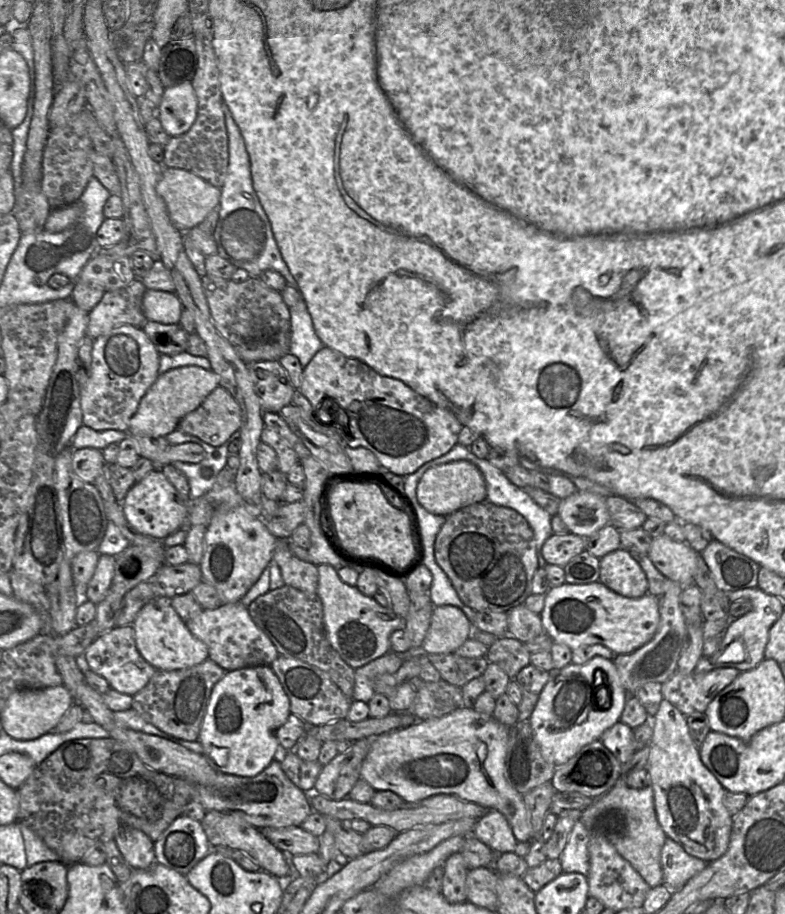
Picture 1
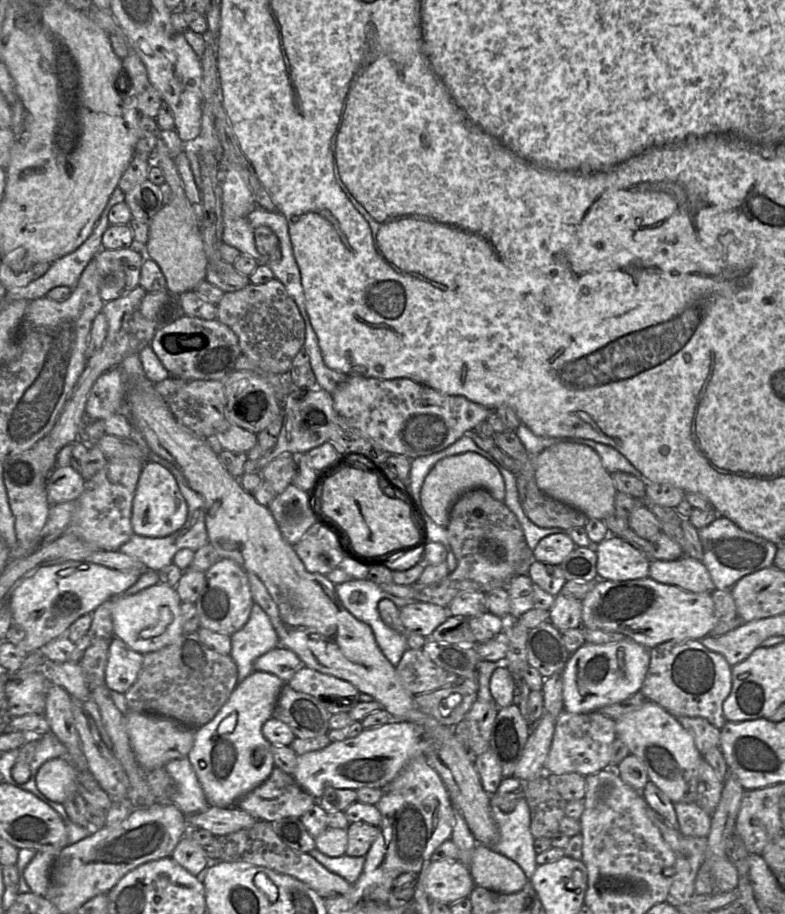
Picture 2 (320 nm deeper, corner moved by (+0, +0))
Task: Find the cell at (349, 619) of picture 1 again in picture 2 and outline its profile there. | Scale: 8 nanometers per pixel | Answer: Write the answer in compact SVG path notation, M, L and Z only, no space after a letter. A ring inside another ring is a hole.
M412 601L400 608L400 617L406 633L430 638L433 631L451 616L447 607Z

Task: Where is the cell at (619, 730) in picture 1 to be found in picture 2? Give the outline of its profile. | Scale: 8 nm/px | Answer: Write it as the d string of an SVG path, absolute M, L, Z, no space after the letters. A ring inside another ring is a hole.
M562 710L555 722L553 739L543 771L554 774L574 772L586 777L611 769L611 748L616 738L616 720L598 711L571 713Z

